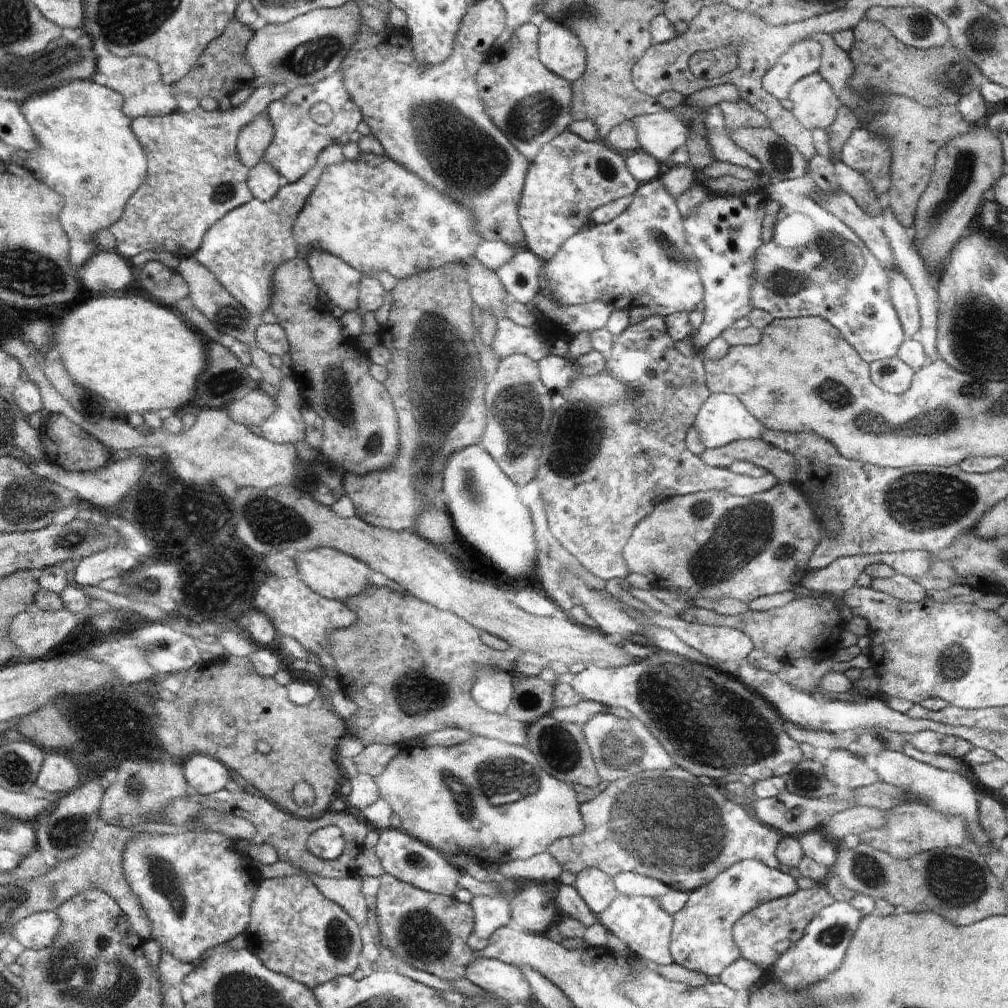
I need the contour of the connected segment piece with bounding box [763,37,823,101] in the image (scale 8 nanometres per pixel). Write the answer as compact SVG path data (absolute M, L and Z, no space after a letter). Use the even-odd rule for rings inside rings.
M806 39L789 48L763 76L763 87L775 99L788 99L792 85L821 67L821 40Z

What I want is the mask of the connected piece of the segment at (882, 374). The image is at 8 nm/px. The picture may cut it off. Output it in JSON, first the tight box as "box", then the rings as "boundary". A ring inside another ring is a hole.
{"box":[870,358,914,394],"boundary":[[[898,358],[892,360],[880,360],[880,362],[872,362],[870,364],[870,376],[872,382],[882,388],[884,392],[892,392],[892,394],[902,394],[910,388],[914,370],[908,364],[904,364]]]}

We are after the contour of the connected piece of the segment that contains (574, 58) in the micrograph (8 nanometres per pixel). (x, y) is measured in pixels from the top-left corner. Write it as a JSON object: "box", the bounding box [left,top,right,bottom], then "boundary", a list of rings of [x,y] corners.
{"box":[538,17,587,84],"boundary":[[[550,17],[540,19],[538,27],[539,59],[574,84],[587,70],[587,52],[581,40],[566,25]]]}

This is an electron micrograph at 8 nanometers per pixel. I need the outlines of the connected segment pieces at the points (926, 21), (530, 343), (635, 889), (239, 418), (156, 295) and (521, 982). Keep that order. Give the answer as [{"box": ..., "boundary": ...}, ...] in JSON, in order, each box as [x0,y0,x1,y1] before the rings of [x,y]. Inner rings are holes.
[{"box":[864,7,948,48],"boundary":[[[870,7],[864,18],[876,20],[888,30],[894,38],[906,46],[930,48],[942,46],[948,40],[948,28],[926,9],[920,7]]]},{"box":[493,319,551,361],"boundary":[[[500,319],[497,322],[496,336],[493,342],[496,354],[503,356],[520,353],[539,361],[550,355],[551,343],[536,333],[536,328],[528,328],[510,319]]]},{"box":[613,873,670,899],"boundary":[[[618,873],[613,876],[617,892],[629,897],[652,897],[659,899],[670,892],[670,887],[652,877],[636,873]]]},{"box":[226,388,277,428],"boundary":[[[260,388],[249,392],[244,398],[231,402],[226,408],[230,418],[250,428],[261,426],[269,417],[274,415],[277,404],[274,399],[267,395]]]},{"box":[140,260,189,309],"boundary":[[[157,260],[144,263],[140,284],[156,302],[172,309],[176,301],[189,294],[185,278],[177,270],[169,269]]]},{"box":[466,959,533,1004],"boundary":[[[477,959],[467,969],[466,979],[509,1004],[533,1004],[533,990],[526,975],[518,967],[498,959]]]}]

